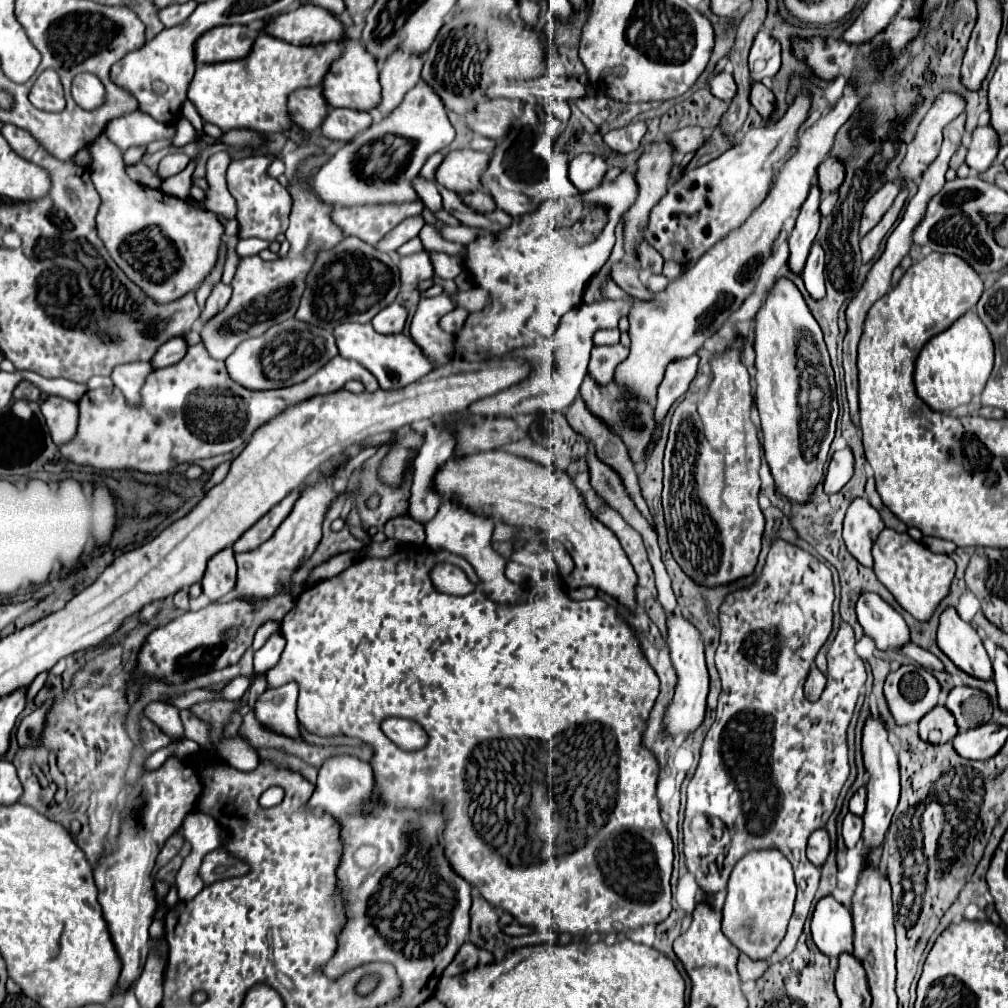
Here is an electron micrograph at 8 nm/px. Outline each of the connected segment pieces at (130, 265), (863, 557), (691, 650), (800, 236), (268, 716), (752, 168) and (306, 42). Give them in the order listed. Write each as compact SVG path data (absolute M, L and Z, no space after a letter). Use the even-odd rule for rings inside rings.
M98 136L88 146L92 156L91 179L102 198L96 224L98 236L116 264L150 298L172 302L196 290L218 260L224 224L214 212L192 208L186 200L132 182L124 172L122 150L108 136Z
M856 498L844 518L844 542L850 554L864 566L874 568L872 544L884 530L880 514L870 506L868 500Z
M680 612L668 616L668 638L670 638L670 658L678 676L676 694L666 714L666 732L672 736L676 734L690 734L700 726L706 714L706 696L708 696L708 670L704 662L704 644L700 638L700 632L682 618Z
M814 186L800 210L800 216L796 220L796 226L790 234L788 240L788 248L790 248L790 260L788 260L788 268L794 274L802 274L810 246L816 238L818 232L818 224L820 224L820 212L818 212L818 204L820 204L820 192Z
M288 682L280 688L266 690L254 704L254 712L264 726L272 728L278 734L298 738L298 718L296 718L296 698L298 684Z
M802 90L784 116L764 128L752 128L720 158L688 170L678 182L670 186L662 204L654 208L646 230L646 242L654 246L664 260L676 260L680 264L696 262L718 240L722 240L732 228L738 228L768 194L774 176L774 164L780 162L794 146L794 136L804 124L812 104L812 94Z
M304 4L266 22L264 32L294 46L310 46L330 40L340 42L344 38L344 24L328 10L314 4Z

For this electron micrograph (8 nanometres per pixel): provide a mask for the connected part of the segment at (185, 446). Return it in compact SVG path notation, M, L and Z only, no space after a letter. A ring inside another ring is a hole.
M196 344L188 348L178 364L154 370L148 376L140 390L140 406L130 406L116 386L100 388L98 400L84 394L80 398L78 436L74 442L64 444L60 454L78 466L92 466L96 470L140 470L146 474L170 472L184 462L232 452L246 444L260 426L282 414L288 406L312 396L338 392L350 380L360 380L367 392L380 388L378 380L362 364L336 356L302 384L254 392L234 382L226 364L212 360L206 348Z

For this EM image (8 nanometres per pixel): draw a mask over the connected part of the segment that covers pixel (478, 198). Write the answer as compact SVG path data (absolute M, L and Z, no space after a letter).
M476 190L476 192L468 192L460 196L464 204L468 204L470 208L474 208L476 212L490 212L496 210L494 208L494 200L490 200L490 194L484 190Z

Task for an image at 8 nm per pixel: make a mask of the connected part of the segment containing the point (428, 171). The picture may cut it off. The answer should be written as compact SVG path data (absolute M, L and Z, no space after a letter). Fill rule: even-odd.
M434 152L428 160L426 160L426 164L424 164L424 168L422 168L422 176L424 178L428 178L428 180L434 180L434 172L436 172L436 168L438 168L438 162L442 162L442 158L444 158L444 154L442 152Z

